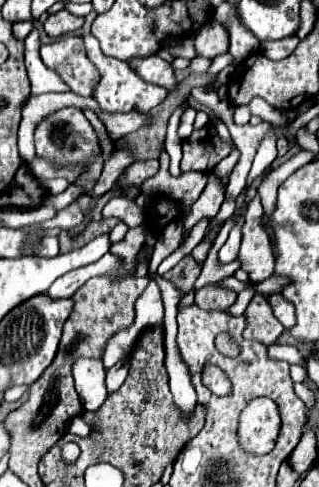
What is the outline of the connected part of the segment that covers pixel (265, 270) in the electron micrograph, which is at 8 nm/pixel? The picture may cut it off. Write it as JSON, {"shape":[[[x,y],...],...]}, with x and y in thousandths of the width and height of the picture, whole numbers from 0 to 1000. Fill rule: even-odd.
{"shape":[[[809,398],[777,415],[771,460],[759,472],[765,489],[746,530],[759,534],[759,550],[784,563],[784,575],[821,579],[859,563],[859,522],[821,460],[821,419]]]}

